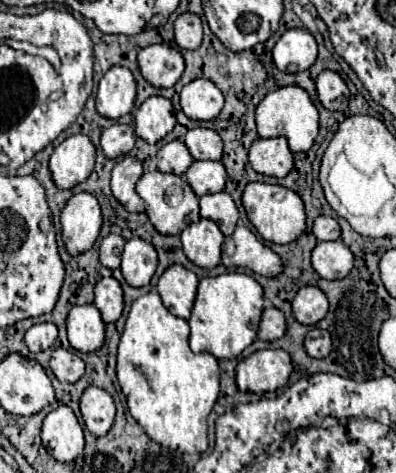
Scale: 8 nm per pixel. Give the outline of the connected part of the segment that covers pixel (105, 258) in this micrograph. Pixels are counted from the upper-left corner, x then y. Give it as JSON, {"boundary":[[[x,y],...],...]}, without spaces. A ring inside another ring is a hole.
{"boundary":[[[110,233],[102,239],[100,243],[100,263],[108,269],[116,269],[120,265],[120,257],[122,257],[122,249],[124,249],[124,239],[116,233]]]}

